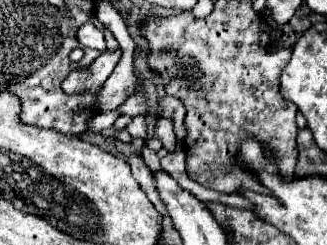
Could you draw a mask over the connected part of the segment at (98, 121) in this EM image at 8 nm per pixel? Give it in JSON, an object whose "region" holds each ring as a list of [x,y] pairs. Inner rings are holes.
{"region":[[[119,109],[100,113],[88,122],[88,131],[100,133],[103,129],[110,128],[114,122],[121,116]]]}

